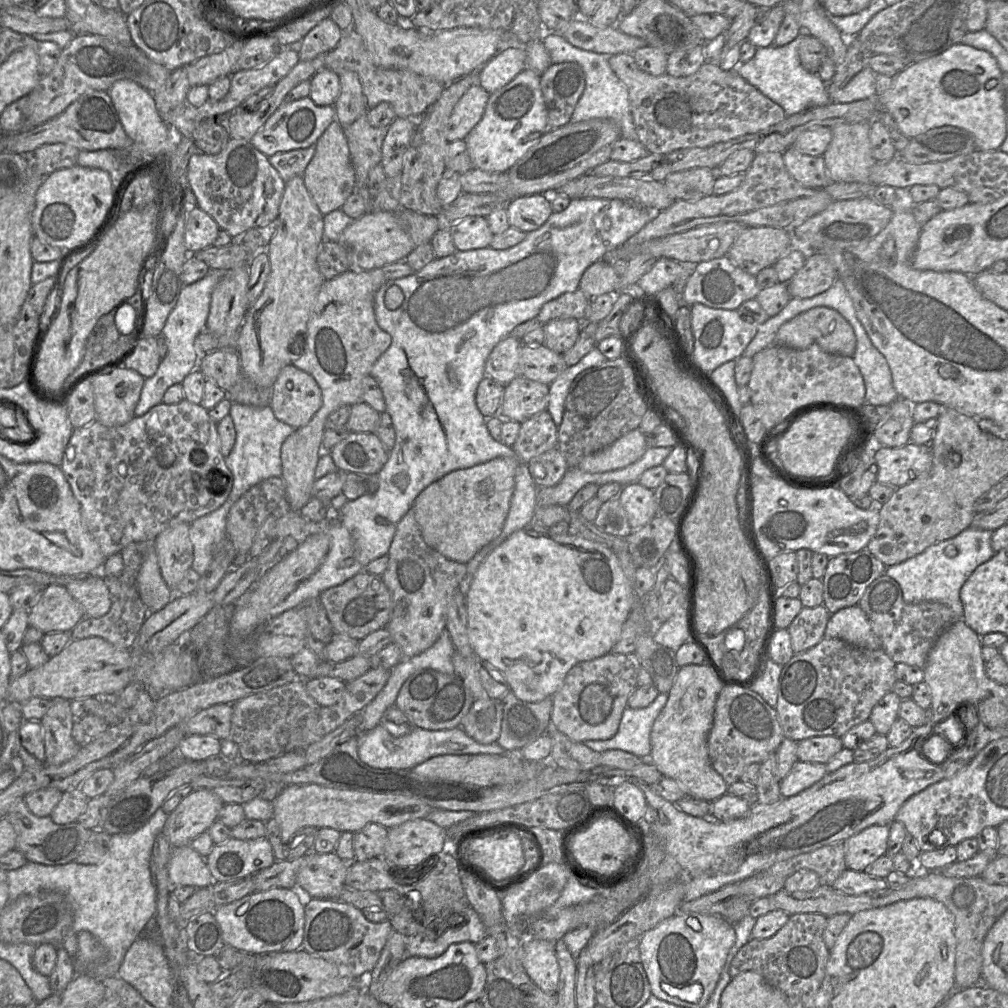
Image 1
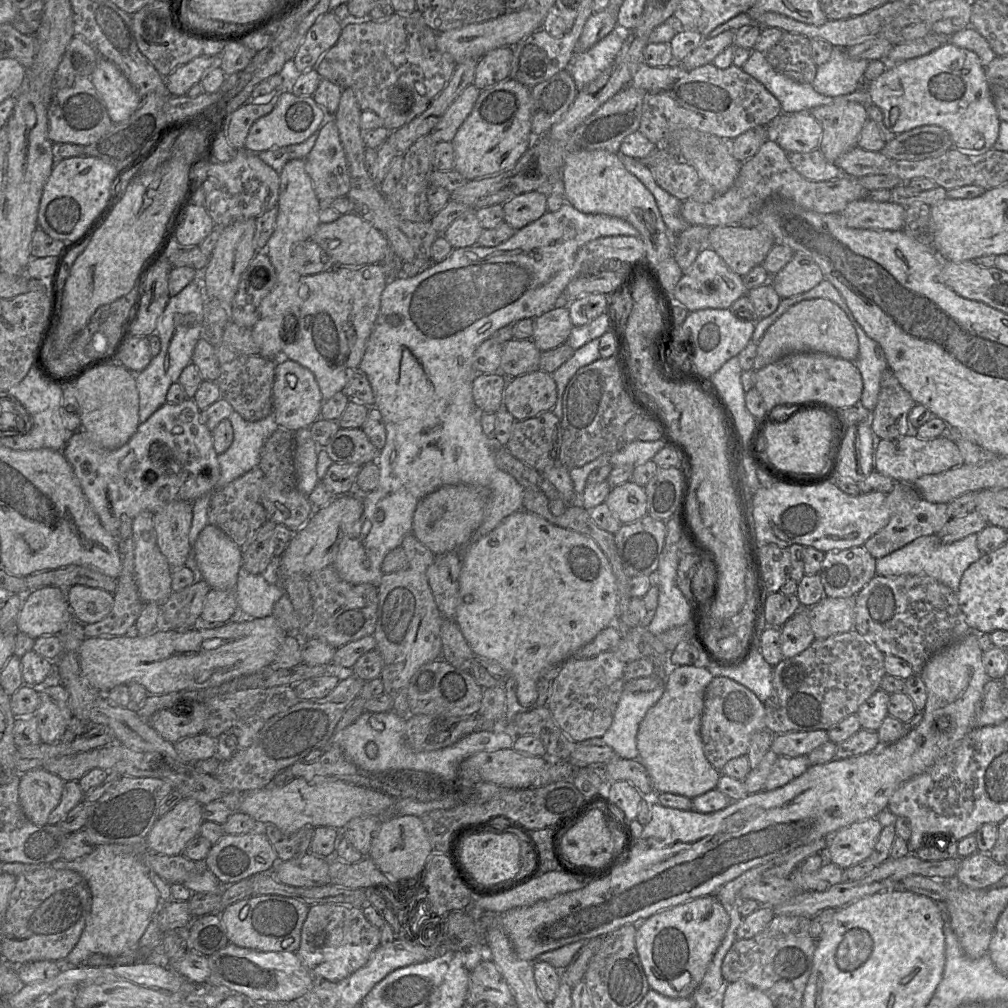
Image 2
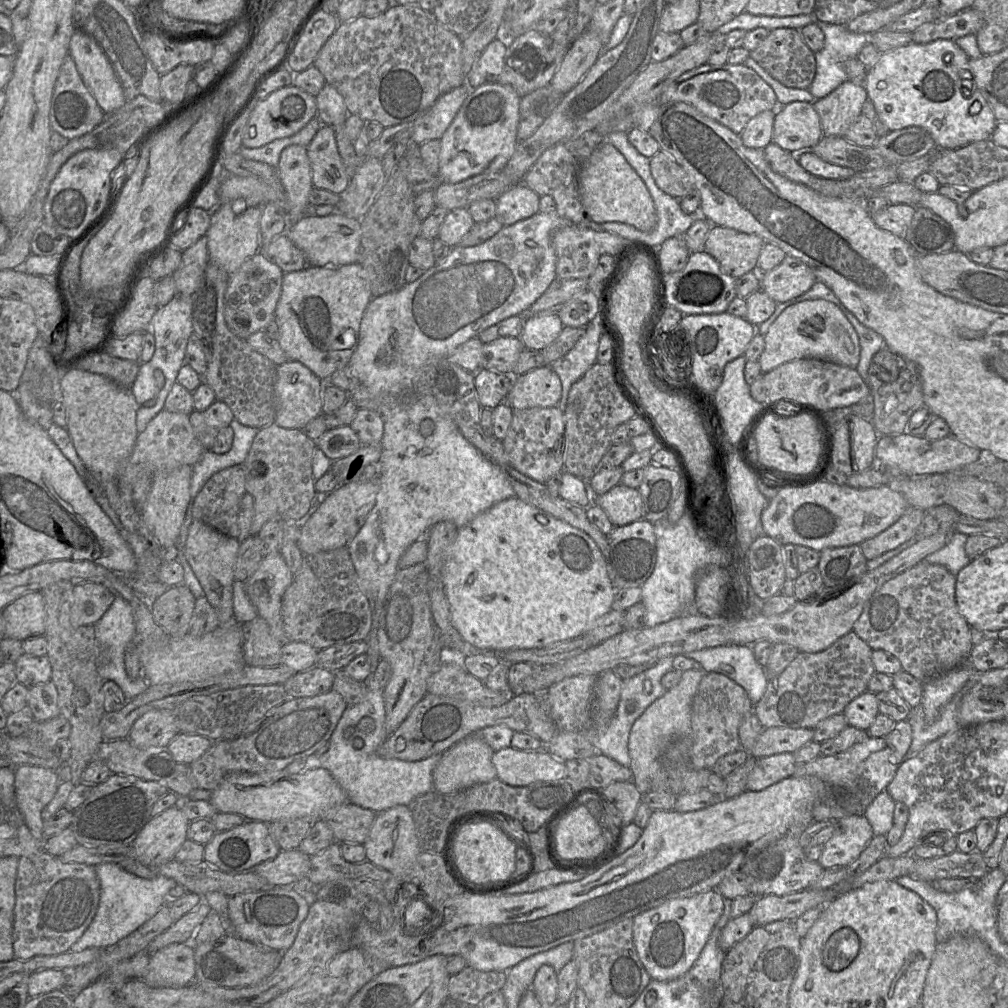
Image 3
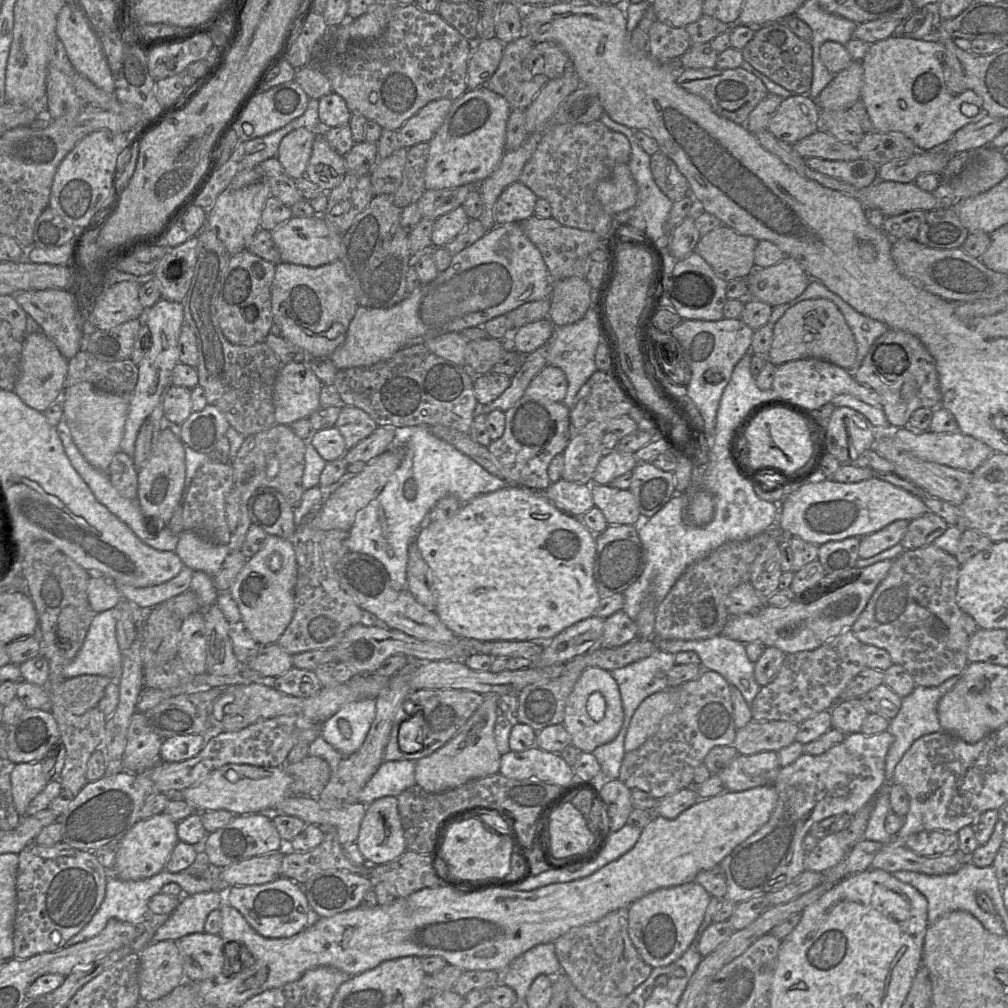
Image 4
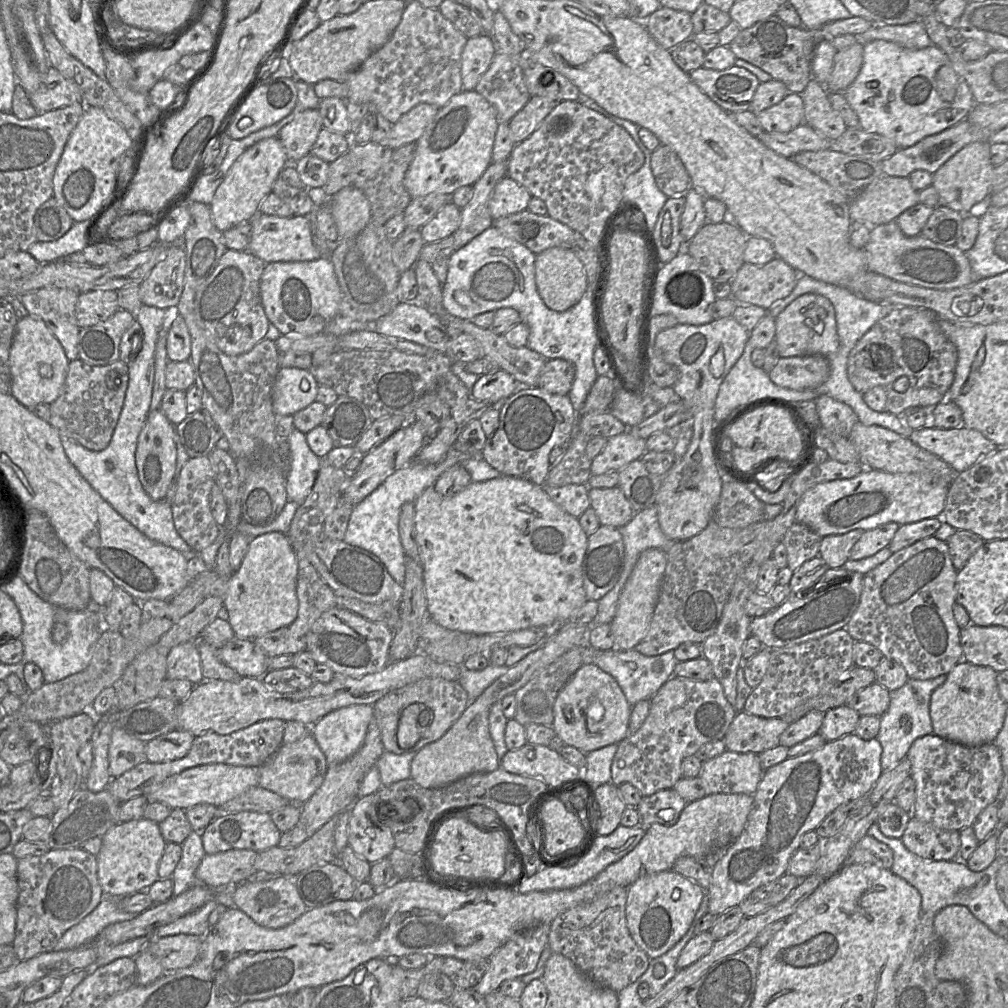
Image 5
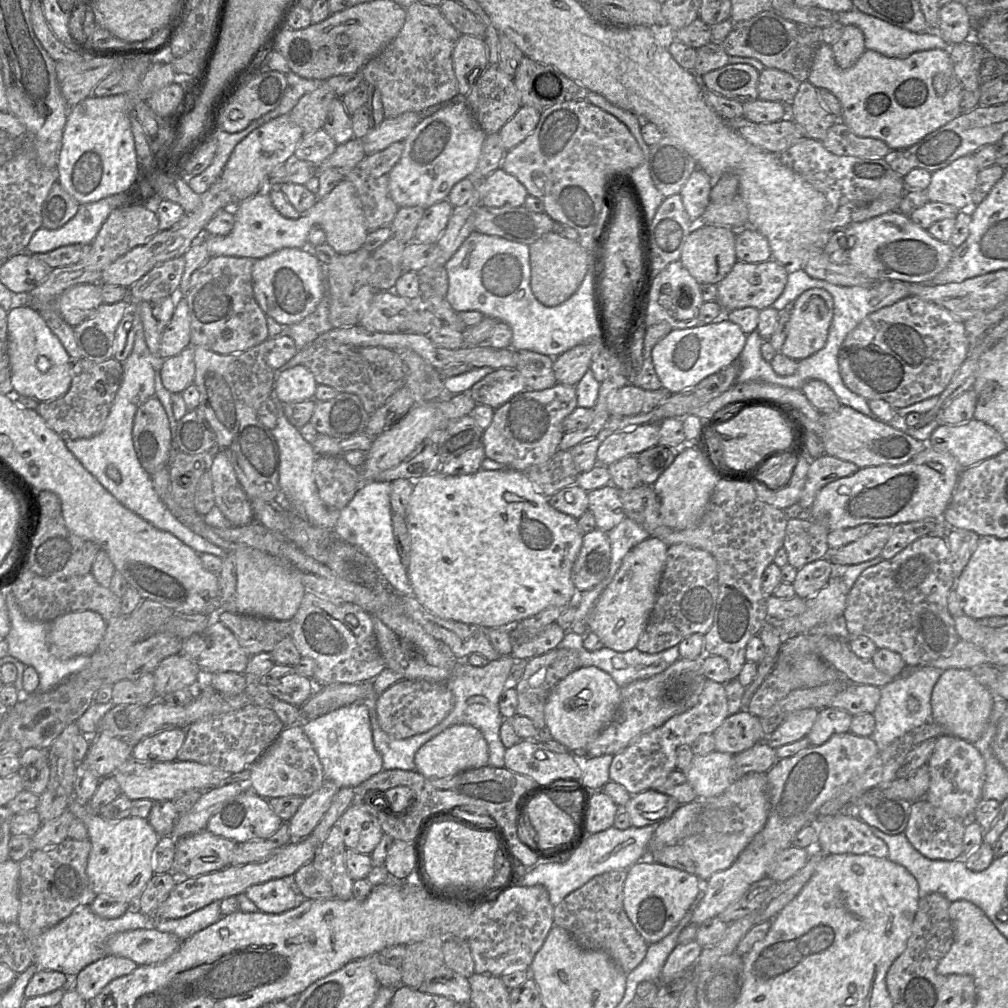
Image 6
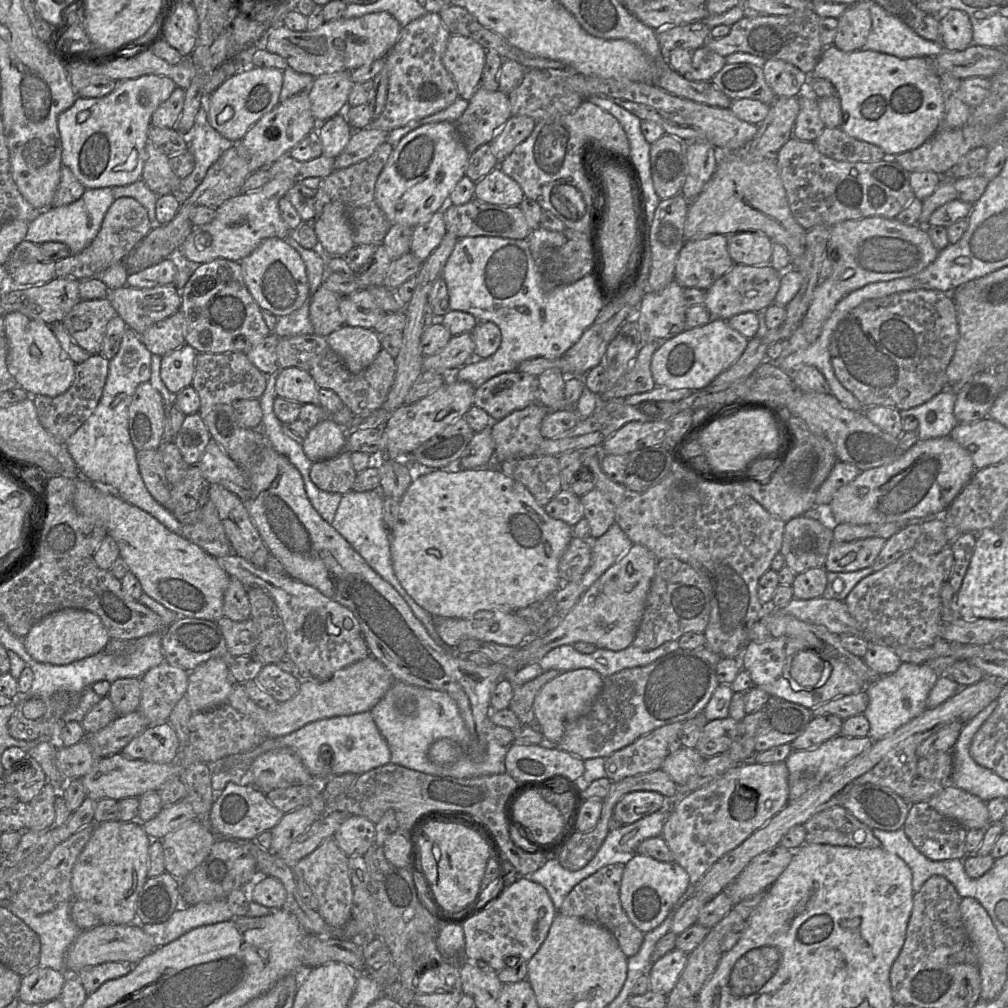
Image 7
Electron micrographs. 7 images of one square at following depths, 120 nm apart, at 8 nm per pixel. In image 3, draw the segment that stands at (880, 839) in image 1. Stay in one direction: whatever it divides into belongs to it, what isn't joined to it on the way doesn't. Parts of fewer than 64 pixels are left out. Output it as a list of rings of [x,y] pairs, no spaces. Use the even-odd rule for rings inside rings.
[[[864,814],[848,815],[836,821],[831,838],[822,845],[818,863],[824,869],[847,867],[868,846],[874,833]]]

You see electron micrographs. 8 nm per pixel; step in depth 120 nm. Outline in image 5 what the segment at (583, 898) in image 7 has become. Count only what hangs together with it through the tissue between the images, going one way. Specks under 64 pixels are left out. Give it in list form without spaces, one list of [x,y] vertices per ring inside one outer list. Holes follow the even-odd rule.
[[[615,886],[558,915],[550,924],[548,945],[552,953],[570,959],[596,985],[619,993],[649,967],[649,957],[635,943],[626,924],[627,887]]]

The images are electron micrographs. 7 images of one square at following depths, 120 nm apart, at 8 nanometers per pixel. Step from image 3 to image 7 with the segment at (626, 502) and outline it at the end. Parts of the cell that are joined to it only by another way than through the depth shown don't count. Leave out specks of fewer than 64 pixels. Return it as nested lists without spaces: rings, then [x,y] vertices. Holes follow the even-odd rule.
[[[598,489],[581,496],[580,503],[583,517],[589,523],[591,539],[599,538],[615,523],[614,506]]]

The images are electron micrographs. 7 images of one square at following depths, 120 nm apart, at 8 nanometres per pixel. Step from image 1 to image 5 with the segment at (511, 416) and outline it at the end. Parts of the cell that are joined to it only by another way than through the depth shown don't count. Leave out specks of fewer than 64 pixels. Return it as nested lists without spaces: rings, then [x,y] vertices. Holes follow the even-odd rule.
[[[561,359],[546,361],[538,381],[538,387],[558,395],[568,395],[575,379],[575,366],[572,362]]]

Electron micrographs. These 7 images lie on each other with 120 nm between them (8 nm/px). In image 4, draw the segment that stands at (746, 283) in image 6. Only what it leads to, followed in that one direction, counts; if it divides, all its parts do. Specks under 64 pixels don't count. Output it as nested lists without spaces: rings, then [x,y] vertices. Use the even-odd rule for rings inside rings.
[[[784,256],[778,263],[766,268],[754,268],[746,277],[749,297],[764,302],[772,308],[789,303],[800,296],[808,287],[811,278],[794,259]]]

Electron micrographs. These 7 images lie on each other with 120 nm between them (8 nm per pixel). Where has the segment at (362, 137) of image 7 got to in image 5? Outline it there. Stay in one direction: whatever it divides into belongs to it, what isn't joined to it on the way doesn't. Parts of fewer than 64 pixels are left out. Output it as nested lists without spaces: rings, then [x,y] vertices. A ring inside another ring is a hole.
[[[428,103],[416,105],[403,114],[396,123],[392,124],[387,138],[380,144],[391,149],[397,149],[409,143],[416,143],[432,123],[438,110],[439,107]]]

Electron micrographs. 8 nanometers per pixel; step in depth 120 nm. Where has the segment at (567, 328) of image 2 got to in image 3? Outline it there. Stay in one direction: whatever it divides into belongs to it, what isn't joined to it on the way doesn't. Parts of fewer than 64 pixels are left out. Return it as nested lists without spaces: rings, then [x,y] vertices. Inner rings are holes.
[[[557,313],[520,316],[524,316],[520,340],[529,350],[543,350],[559,336],[564,328]]]

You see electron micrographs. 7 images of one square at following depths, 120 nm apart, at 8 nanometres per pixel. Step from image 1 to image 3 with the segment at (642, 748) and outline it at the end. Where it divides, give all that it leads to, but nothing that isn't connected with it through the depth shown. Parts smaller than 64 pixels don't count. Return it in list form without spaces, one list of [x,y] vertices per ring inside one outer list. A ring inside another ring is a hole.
[[[674,657],[662,658],[651,669],[631,678],[622,680],[620,700],[613,718],[611,719],[607,729],[601,735],[591,739],[591,743],[599,750],[599,753],[612,758],[624,766],[630,767],[628,743],[631,728],[647,707],[666,693],[667,689],[665,689],[661,684],[661,678],[664,674],[673,669],[673,659]],[[645,680],[651,682],[651,690],[649,693],[645,693],[643,690]]]

